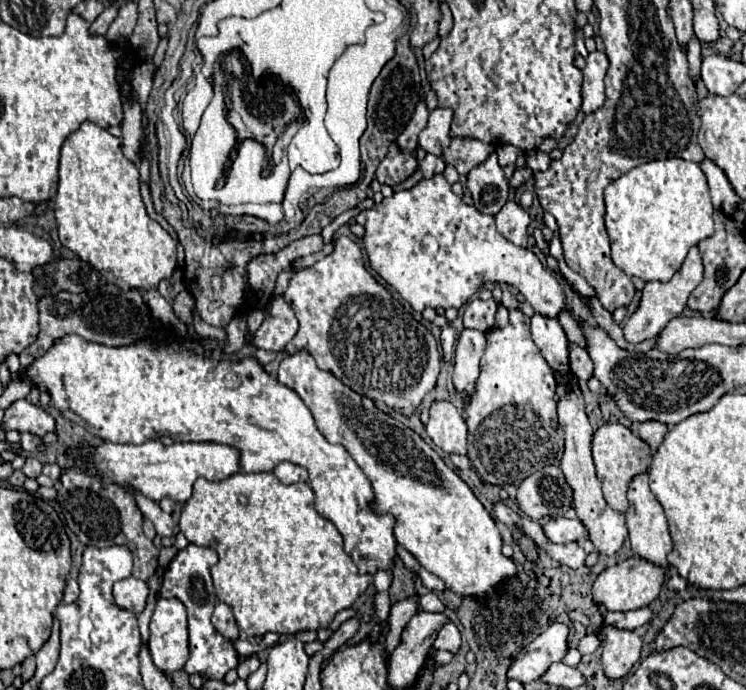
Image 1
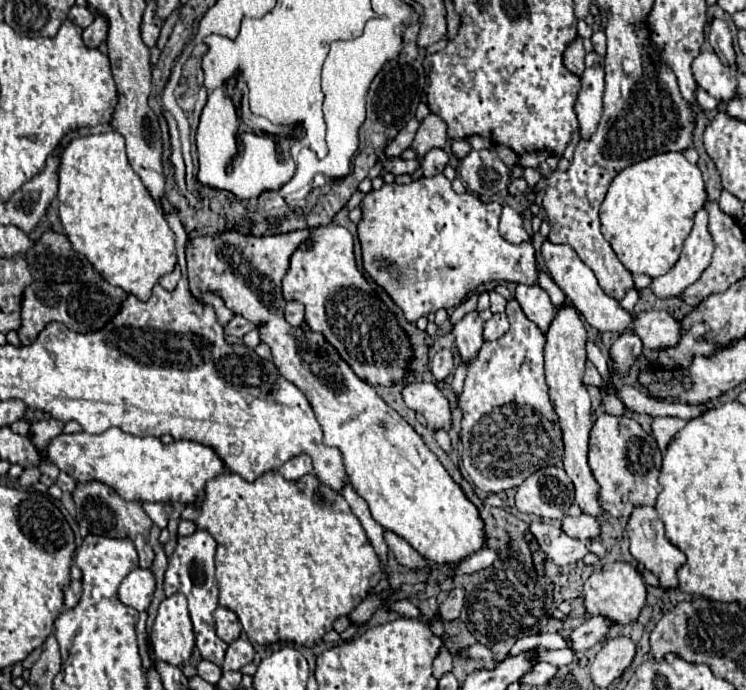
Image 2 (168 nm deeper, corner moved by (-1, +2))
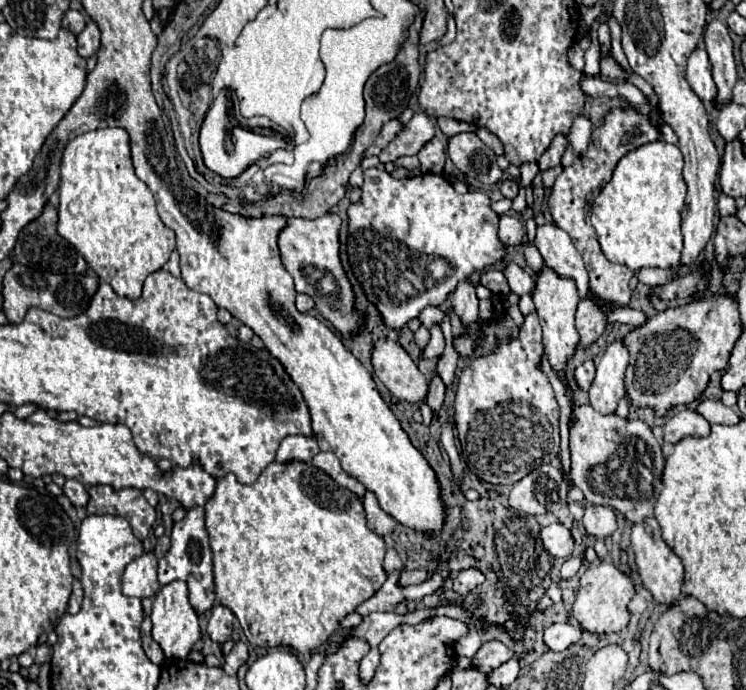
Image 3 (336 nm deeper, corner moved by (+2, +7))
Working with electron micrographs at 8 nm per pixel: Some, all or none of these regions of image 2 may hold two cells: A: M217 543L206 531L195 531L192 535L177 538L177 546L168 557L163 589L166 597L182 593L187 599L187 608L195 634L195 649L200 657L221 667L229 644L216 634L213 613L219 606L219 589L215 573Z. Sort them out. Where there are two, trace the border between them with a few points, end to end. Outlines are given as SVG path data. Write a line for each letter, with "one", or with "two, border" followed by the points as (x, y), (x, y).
A: one

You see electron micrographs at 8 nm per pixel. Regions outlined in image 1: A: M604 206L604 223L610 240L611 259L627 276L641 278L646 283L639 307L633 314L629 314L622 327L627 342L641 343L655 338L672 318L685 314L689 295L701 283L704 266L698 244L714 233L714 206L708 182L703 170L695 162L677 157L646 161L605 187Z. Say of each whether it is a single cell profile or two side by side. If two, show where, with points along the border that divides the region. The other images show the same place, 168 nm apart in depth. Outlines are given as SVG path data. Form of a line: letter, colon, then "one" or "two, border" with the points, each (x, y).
A: two, border (697, 245), (693, 245), (687, 251), (682, 263), (669, 279), (653, 279), (646, 283)

